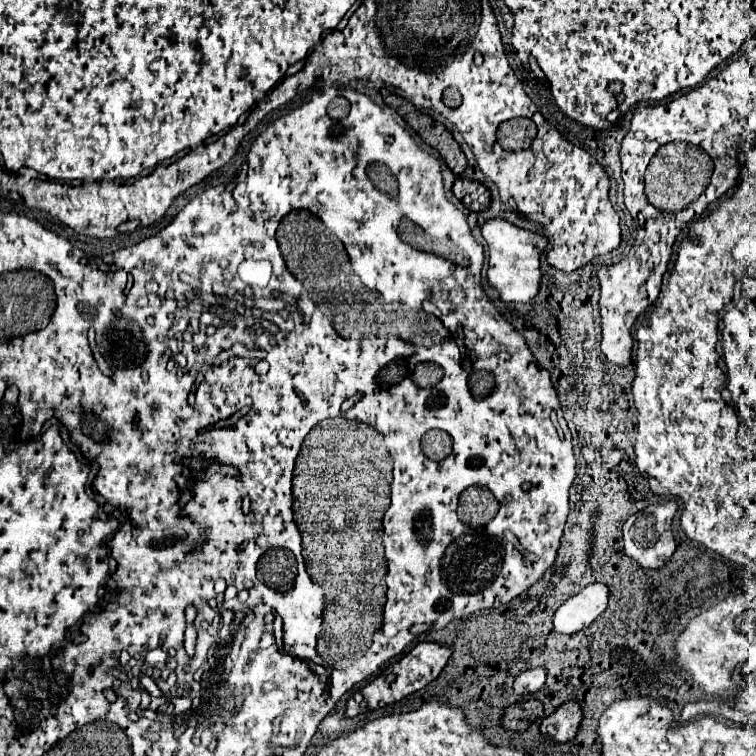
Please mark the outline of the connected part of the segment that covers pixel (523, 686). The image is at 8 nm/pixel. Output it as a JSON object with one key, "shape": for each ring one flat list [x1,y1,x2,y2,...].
{"shape":[[535,668,535,670,527,670,527,672,521,672,517,678,515,678,515,694,519,696,529,696,529,694,535,694,537,690,541,690,545,684,545,670,543,668]]}

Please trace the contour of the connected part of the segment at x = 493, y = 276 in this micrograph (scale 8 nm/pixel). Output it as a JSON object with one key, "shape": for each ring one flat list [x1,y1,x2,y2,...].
{"shape":[[501,218,487,220,481,226,481,234,489,246,487,280,499,292,499,298,505,302,529,302,529,300,533,300,537,290,539,290,539,280,541,280,539,256,547,246,547,238,537,234,537,232,523,230,507,220,501,220]]}

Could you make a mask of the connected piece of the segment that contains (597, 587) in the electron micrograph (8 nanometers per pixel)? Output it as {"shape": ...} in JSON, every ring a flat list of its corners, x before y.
{"shape":[[593,582,583,588,579,594,565,600,555,616,553,626,559,634,573,634,591,626,591,622,607,608,607,586,601,582]]}

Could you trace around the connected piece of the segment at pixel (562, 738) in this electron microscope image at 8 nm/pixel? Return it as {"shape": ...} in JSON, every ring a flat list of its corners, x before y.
{"shape":[[567,702,567,704,559,706,551,716,543,718,539,730,545,738,563,744,563,742,569,742,571,738,575,738,579,722,581,722,579,704]]}

